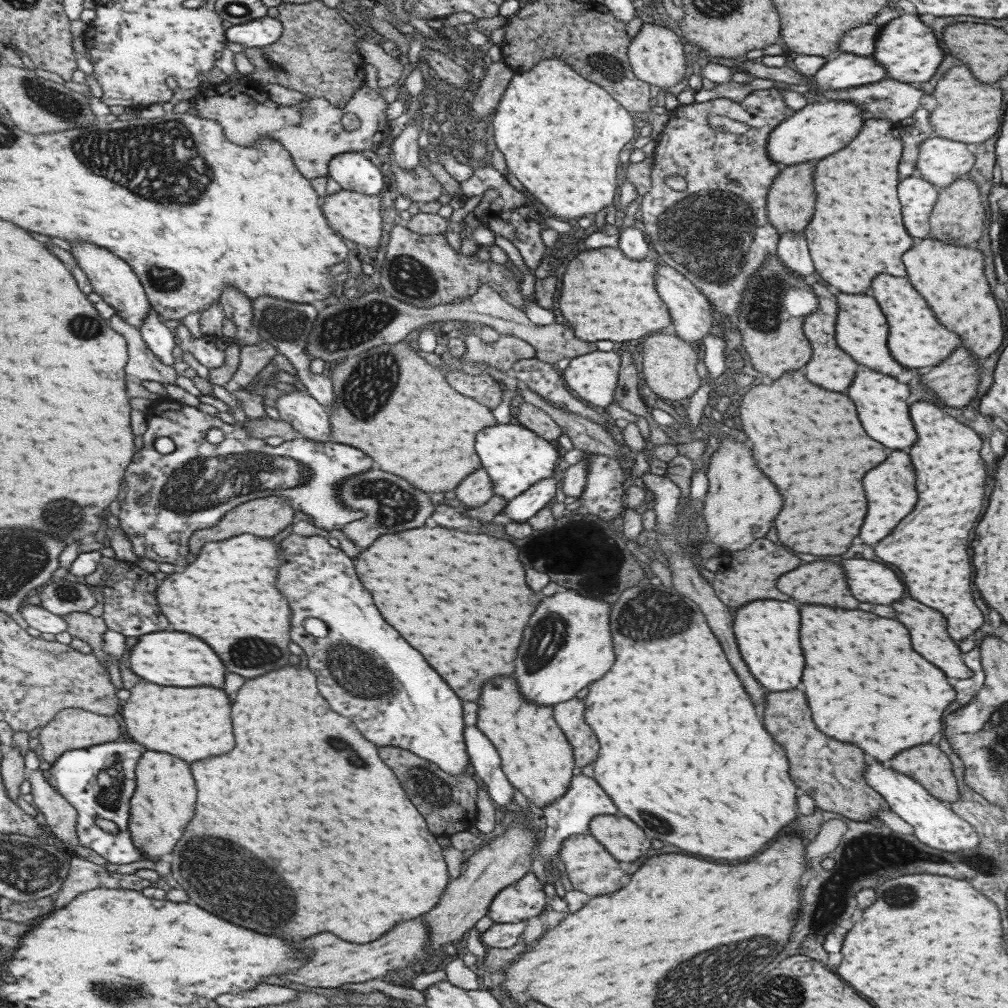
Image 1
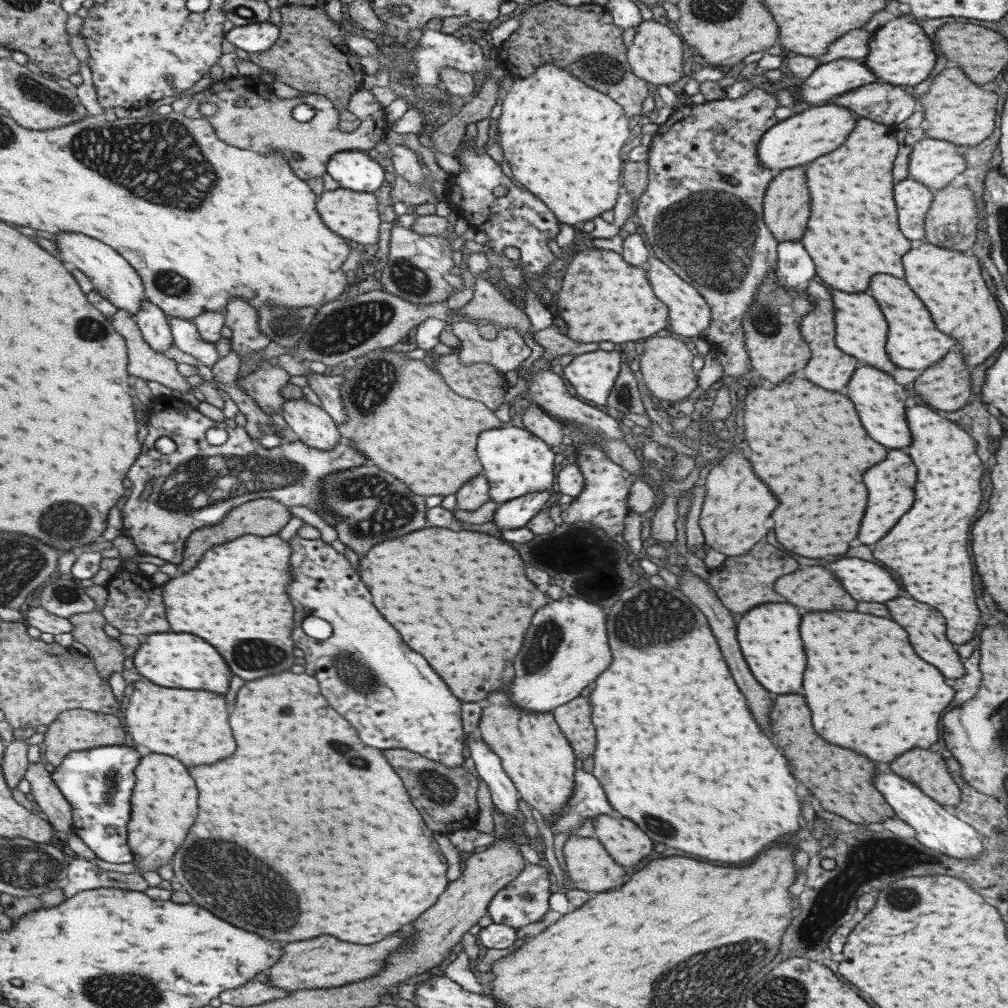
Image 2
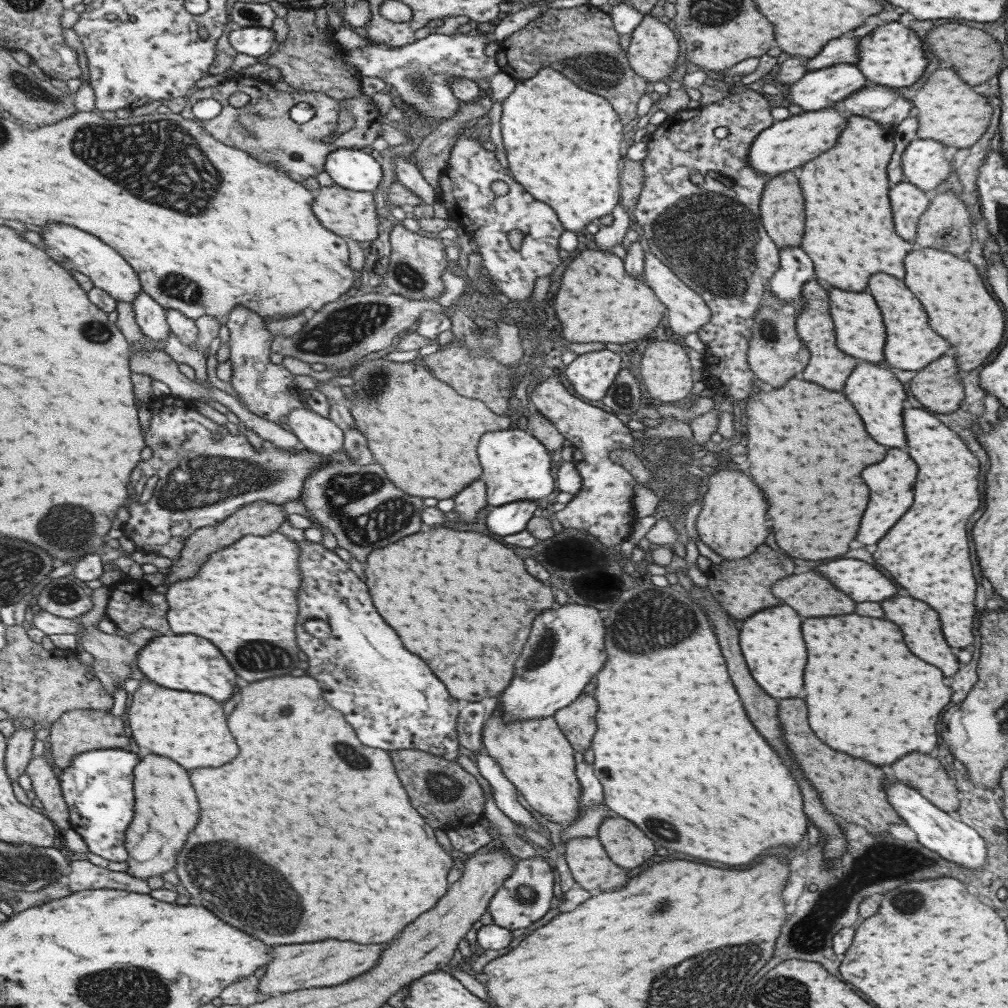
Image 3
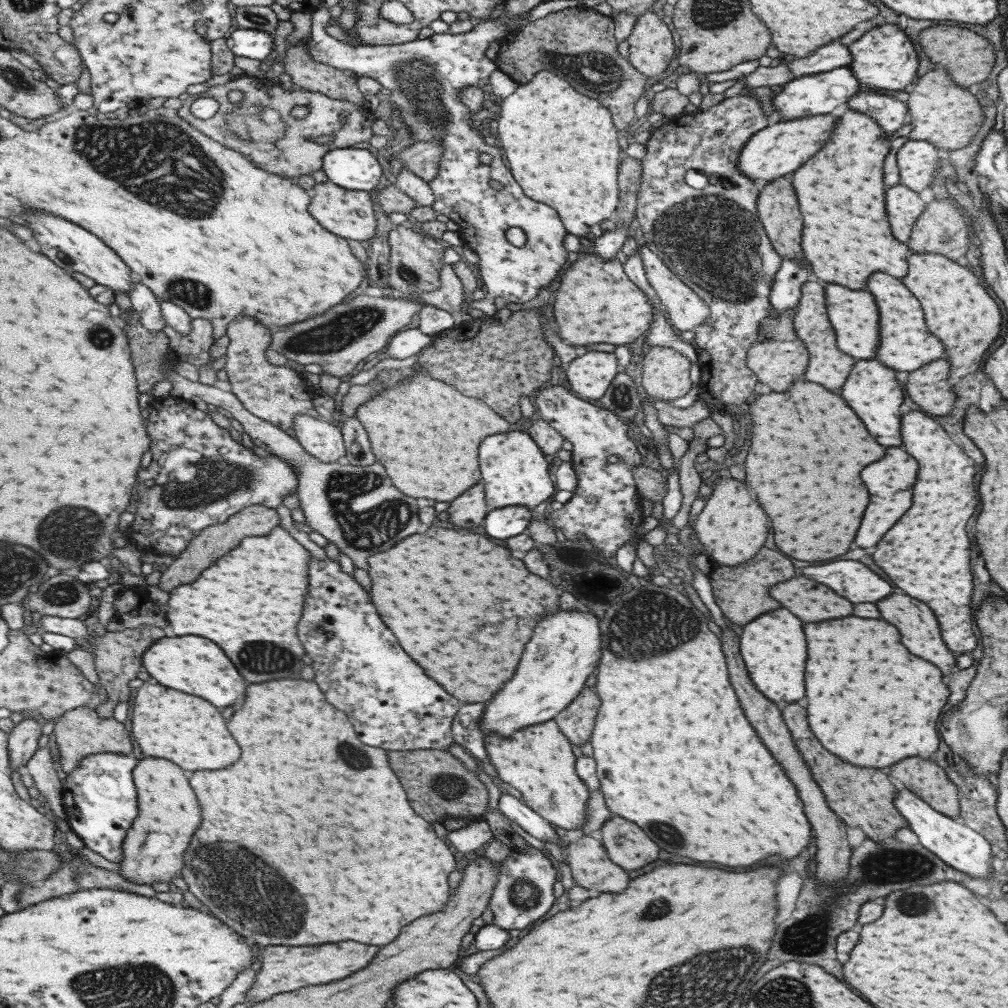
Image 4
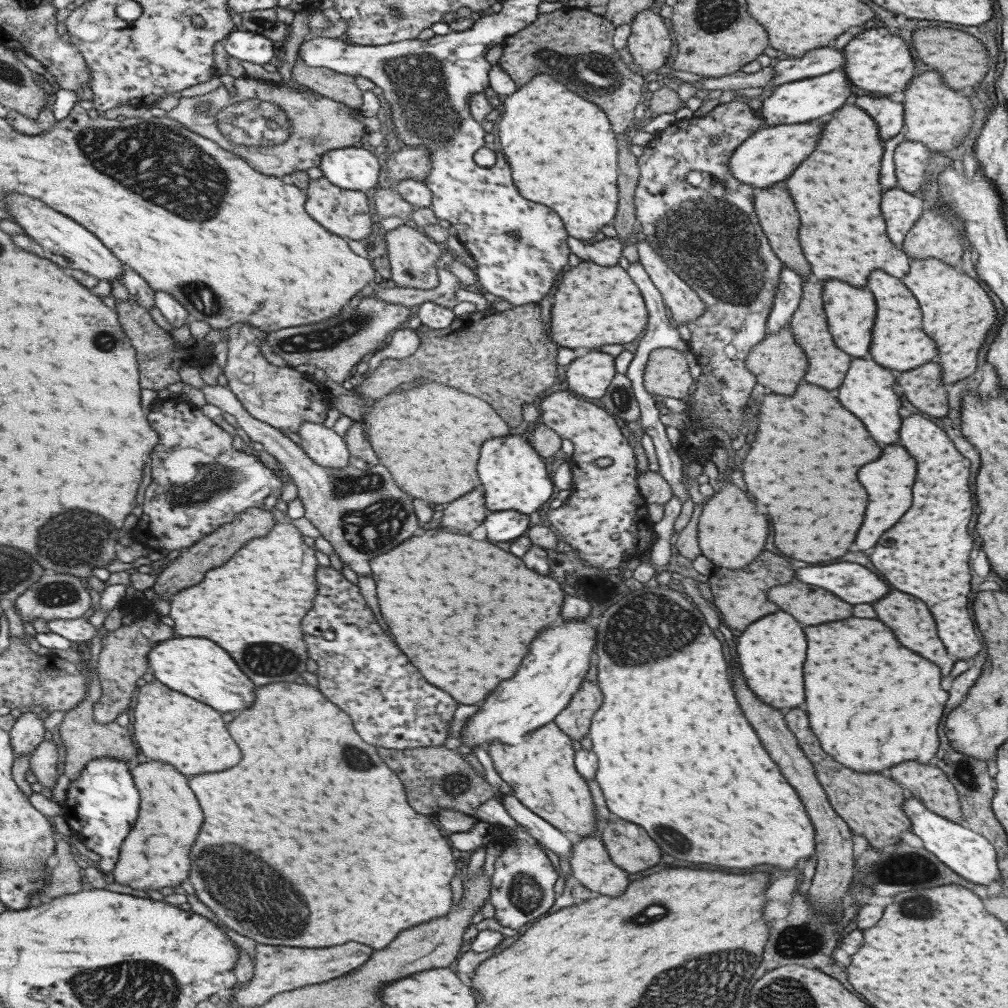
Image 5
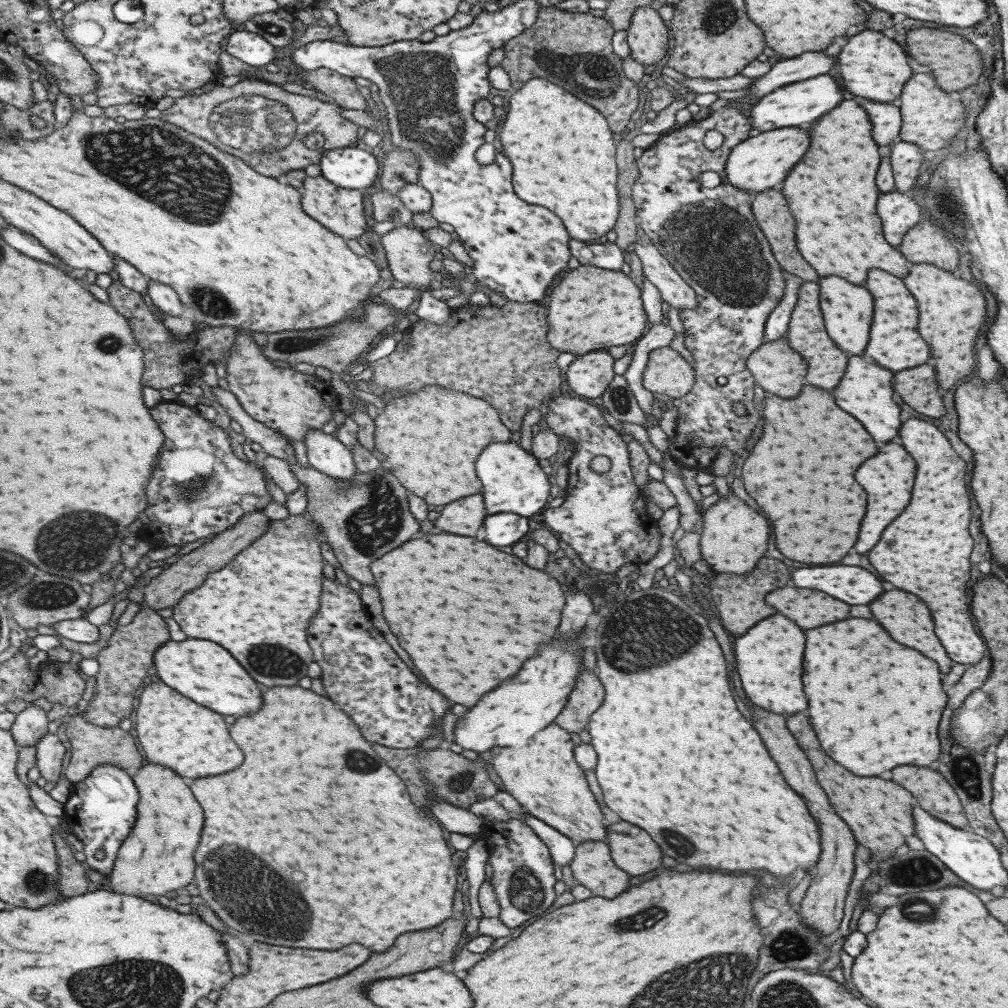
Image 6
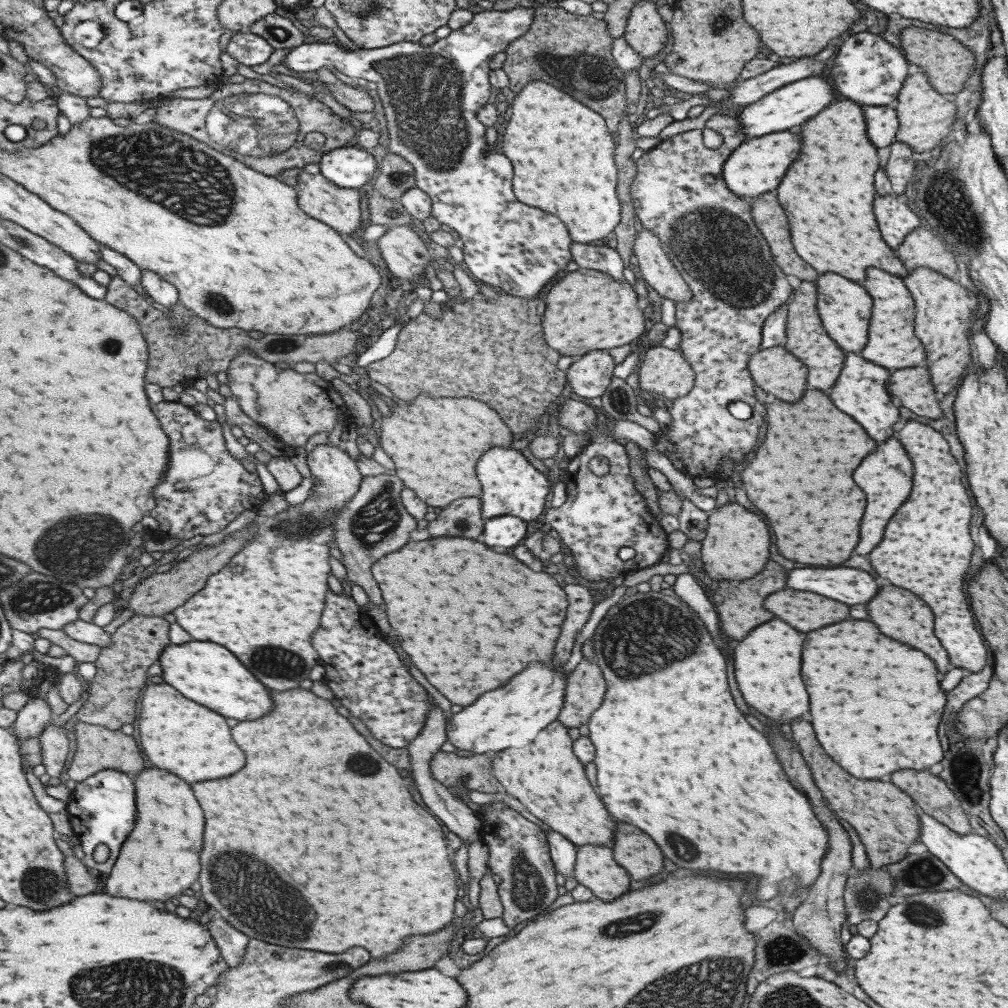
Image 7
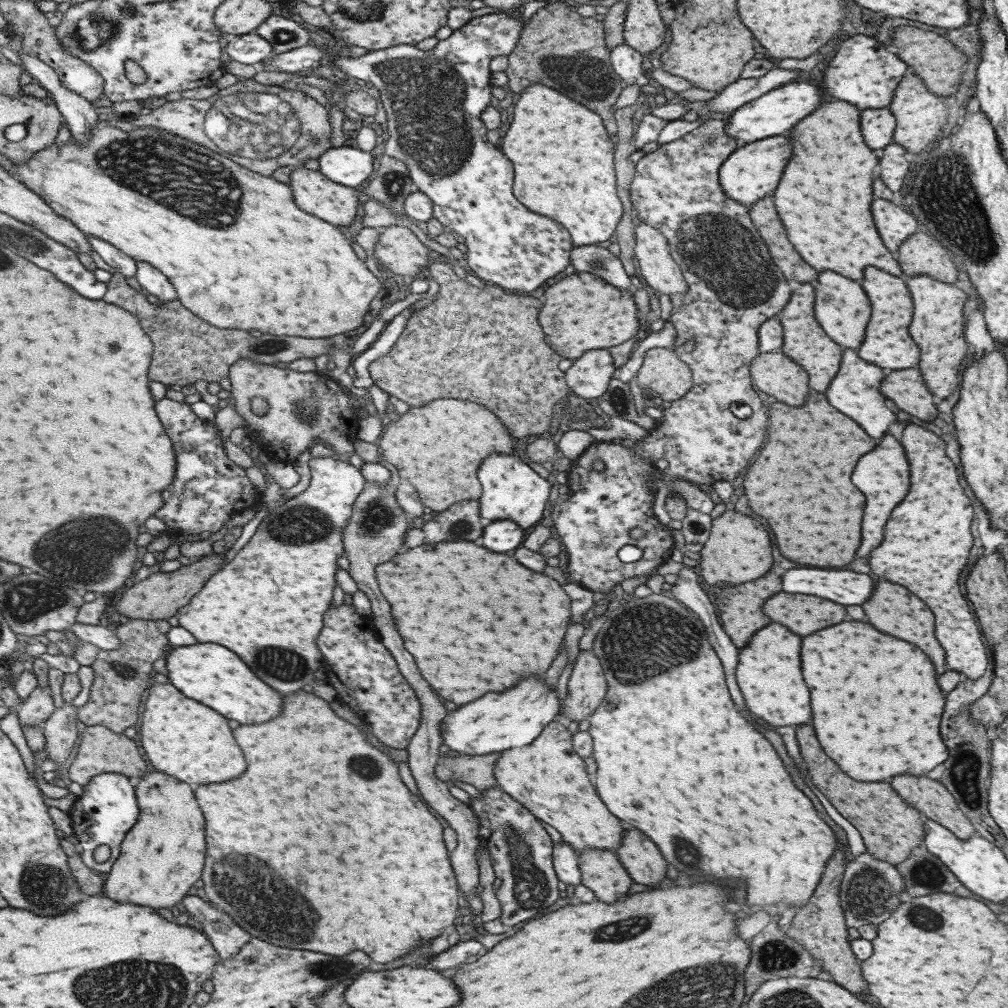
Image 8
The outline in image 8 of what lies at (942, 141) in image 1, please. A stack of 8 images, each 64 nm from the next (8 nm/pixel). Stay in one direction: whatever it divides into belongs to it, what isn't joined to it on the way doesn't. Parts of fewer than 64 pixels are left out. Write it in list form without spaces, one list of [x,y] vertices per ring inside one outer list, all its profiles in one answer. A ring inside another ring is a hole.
[[[889,144],[883,148],[883,154],[877,162],[879,166],[879,180],[893,192],[898,192],[907,169],[909,167],[910,157],[907,153],[897,146],[897,144]]]

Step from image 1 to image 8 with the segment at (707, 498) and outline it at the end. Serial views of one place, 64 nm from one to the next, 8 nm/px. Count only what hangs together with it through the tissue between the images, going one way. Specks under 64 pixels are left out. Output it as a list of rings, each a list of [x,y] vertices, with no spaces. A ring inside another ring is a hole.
[[[727,508],[711,520],[711,529],[707,540],[699,550],[700,562],[694,565],[697,574],[711,586],[737,586],[743,582],[751,582],[763,576],[771,568],[771,546],[767,532],[755,520],[741,516]]]

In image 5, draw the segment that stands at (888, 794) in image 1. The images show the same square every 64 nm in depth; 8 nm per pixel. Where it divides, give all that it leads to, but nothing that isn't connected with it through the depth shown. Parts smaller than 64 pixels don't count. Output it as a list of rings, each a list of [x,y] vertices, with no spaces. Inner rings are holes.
[[[910,794],[905,798],[902,807],[911,823],[910,831],[921,839],[922,847],[939,859],[939,862],[945,864],[960,878],[975,885],[987,887],[991,882],[999,881],[1000,874],[997,868],[998,860],[995,857],[995,849],[986,838],[958,823],[937,816]]]

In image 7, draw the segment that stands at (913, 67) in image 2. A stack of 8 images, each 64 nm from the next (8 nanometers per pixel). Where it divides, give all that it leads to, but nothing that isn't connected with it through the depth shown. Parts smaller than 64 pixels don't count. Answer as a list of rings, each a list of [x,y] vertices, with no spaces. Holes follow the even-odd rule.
[[[859,32],[847,38],[835,60],[829,60],[825,76],[836,94],[851,100],[858,106],[887,106],[899,93],[899,87],[907,77],[907,61],[901,52],[882,37],[870,32]]]

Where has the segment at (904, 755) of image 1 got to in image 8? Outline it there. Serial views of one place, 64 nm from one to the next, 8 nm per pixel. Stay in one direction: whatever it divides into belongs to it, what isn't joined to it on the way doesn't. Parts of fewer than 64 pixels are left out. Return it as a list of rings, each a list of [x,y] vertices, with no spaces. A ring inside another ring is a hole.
[[[895,776],[889,784],[911,808],[947,828],[959,840],[967,840],[976,835],[973,825],[959,810],[954,797],[941,782],[929,780],[925,776]]]

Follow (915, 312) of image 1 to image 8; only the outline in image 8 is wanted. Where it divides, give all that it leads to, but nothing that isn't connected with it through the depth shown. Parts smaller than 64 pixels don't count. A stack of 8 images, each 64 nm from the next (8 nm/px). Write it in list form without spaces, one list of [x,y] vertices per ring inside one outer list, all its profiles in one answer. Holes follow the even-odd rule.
[[[877,268],[863,270],[861,288],[863,288],[865,296],[869,298],[871,318],[865,326],[863,342],[857,348],[857,356],[861,360],[867,360],[869,364],[879,366],[879,368],[901,370],[901,368],[911,368],[917,364],[919,352],[917,352],[917,346],[911,344],[911,338],[907,334],[913,304],[903,279],[903,277],[889,276]]]

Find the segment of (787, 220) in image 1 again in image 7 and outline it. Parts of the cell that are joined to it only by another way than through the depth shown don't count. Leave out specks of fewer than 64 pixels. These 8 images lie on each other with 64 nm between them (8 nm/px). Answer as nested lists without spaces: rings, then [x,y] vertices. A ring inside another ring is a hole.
[[[765,192],[755,197],[750,206],[751,218],[766,240],[770,254],[781,272],[797,276],[805,282],[815,282],[817,272],[811,266],[805,266],[805,262],[791,248],[787,220],[775,200],[775,194]]]

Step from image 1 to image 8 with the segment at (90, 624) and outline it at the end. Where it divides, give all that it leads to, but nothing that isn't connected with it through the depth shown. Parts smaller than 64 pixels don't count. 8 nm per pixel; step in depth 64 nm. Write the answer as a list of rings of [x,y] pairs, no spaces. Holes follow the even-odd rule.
[[[129,619],[114,630],[119,639],[119,648],[97,651],[95,660],[90,664],[94,671],[93,682],[89,687],[87,701],[77,708],[77,718],[81,725],[104,726],[115,734],[122,734],[125,728],[131,728],[137,718],[137,706],[141,702],[143,690],[149,688],[147,680],[152,672],[154,660],[157,660],[168,644],[166,632],[170,629],[166,620]]]

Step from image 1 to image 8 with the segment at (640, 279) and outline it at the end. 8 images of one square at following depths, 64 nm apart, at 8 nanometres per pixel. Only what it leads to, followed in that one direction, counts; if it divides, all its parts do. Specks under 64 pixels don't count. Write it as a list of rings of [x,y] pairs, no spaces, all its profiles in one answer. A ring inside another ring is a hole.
[[[574,271],[567,278],[551,284],[543,292],[543,298],[545,302],[539,310],[537,322],[545,332],[545,344],[562,359],[576,359],[582,352],[593,349],[608,349],[638,332],[644,333],[644,324],[637,315],[632,295],[615,290],[593,274]]]

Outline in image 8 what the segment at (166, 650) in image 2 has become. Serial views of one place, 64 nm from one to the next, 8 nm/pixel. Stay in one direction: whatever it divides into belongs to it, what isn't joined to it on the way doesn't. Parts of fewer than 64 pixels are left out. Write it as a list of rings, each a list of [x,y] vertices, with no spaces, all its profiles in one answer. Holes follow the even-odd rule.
[[[193,644],[187,648],[174,647],[165,656],[167,680],[179,692],[209,708],[221,716],[239,724],[269,722],[281,712],[281,696],[278,691],[263,684],[255,674],[227,648],[219,644]]]

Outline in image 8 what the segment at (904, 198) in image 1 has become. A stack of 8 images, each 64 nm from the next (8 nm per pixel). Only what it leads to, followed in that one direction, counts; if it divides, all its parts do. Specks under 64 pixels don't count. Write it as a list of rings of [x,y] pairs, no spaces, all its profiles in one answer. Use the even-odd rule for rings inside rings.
[[[873,200],[871,202],[871,216],[875,228],[879,232],[881,242],[889,252],[895,252],[898,246],[913,232],[920,229],[915,216],[887,200]]]

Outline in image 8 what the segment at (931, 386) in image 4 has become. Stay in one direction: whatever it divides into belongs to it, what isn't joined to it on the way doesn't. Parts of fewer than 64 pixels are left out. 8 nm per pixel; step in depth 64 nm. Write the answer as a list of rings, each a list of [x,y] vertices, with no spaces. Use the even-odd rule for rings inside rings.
[[[917,368],[889,372],[879,384],[879,394],[891,400],[899,410],[921,421],[931,421],[937,415],[932,395]]]

